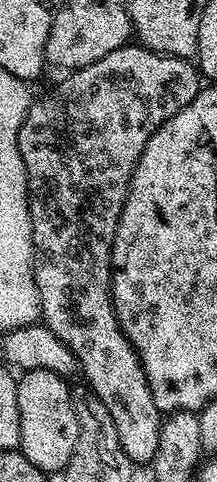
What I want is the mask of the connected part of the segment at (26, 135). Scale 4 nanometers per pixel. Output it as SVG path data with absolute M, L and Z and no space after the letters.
M128 44L117 48L117 52L109 52L109 56L101 56L101 60L97 60L85 68L70 71L64 78L67 79L57 83L44 98L36 97L32 101L19 129L19 151L27 173L27 207L31 213L31 239L35 253L33 276L39 293L39 313L42 325L48 326L53 332L53 336L57 336L57 340L61 340L61 344L65 344L65 348L69 348L69 352L73 352L73 356L79 362L81 375L83 374L85 378L83 380L97 396L97 400L101 400L101 404L105 404L105 408L109 408L109 416L113 416L113 424L117 427L121 448L125 448L125 456L129 456L129 460L133 464L139 464L139 462L149 464L157 452L157 439L161 436L164 415L157 408L157 404L153 404L153 392L147 383L141 360L131 346L131 341L119 326L115 315L115 301L111 299L111 249L119 217L127 199L127 189L133 172L137 168L137 160L141 160L141 152L145 152L145 144L151 139L153 132L157 132L157 128L161 128L161 124L165 124L170 118L177 116L177 112L181 112L181 108L185 108L185 104L189 104L198 96L201 89L201 75L188 59L158 54L155 50L148 50L142 44Z

